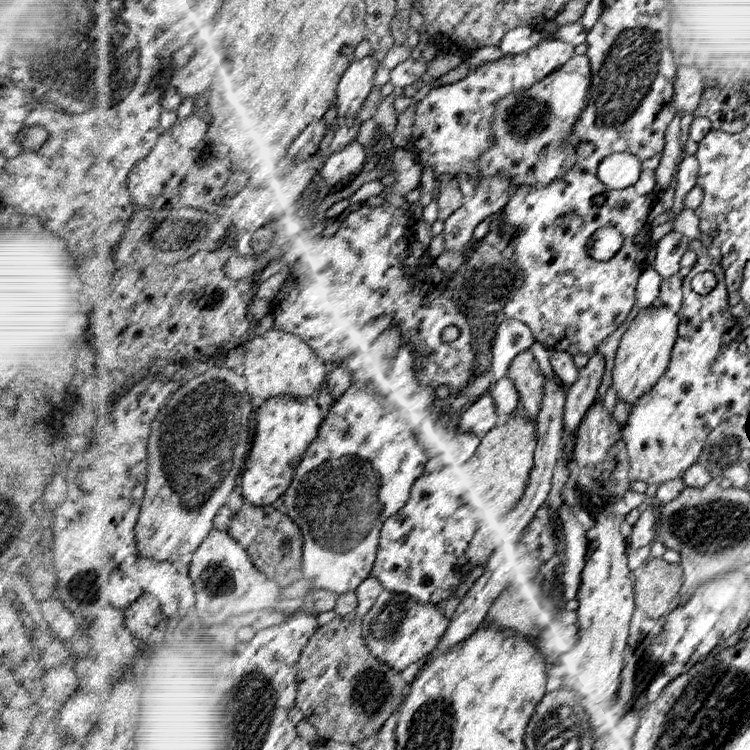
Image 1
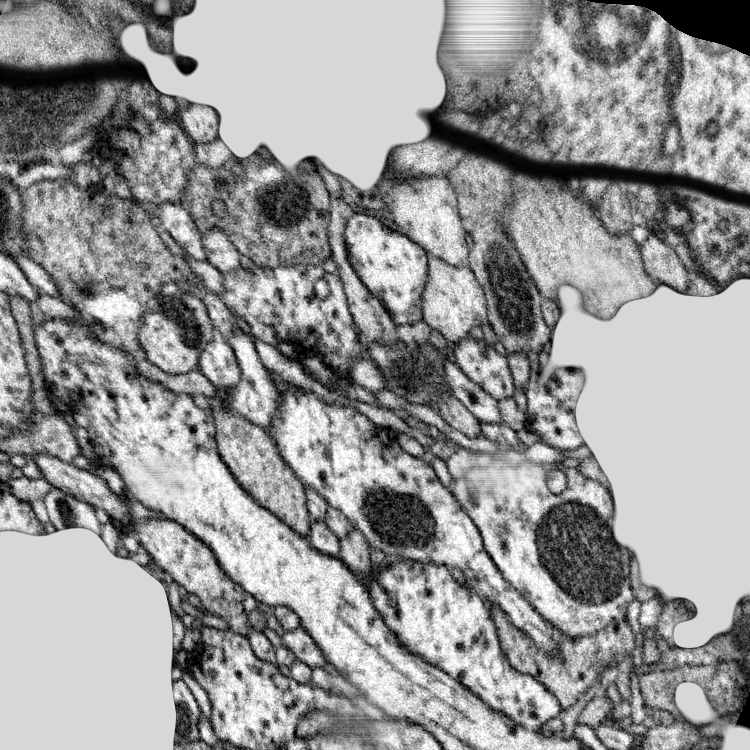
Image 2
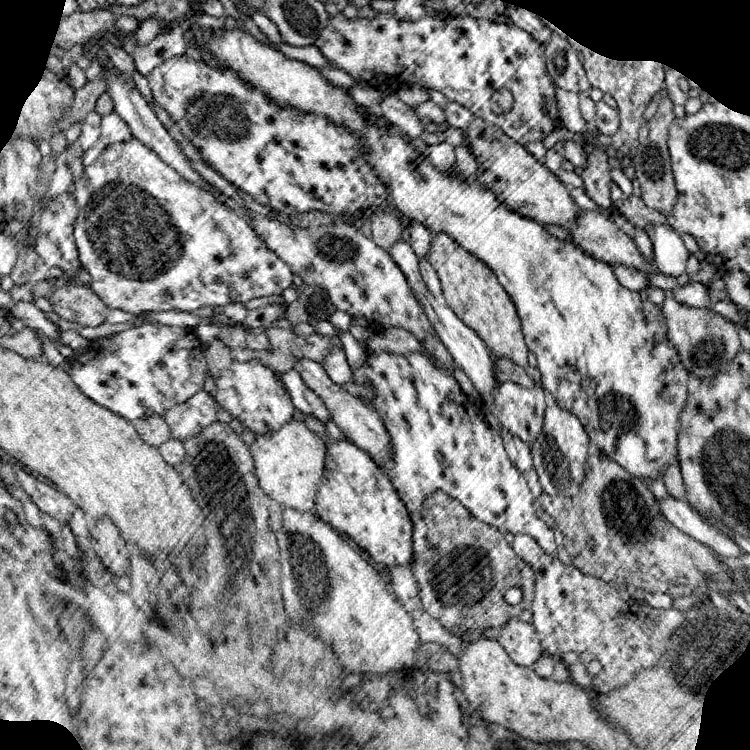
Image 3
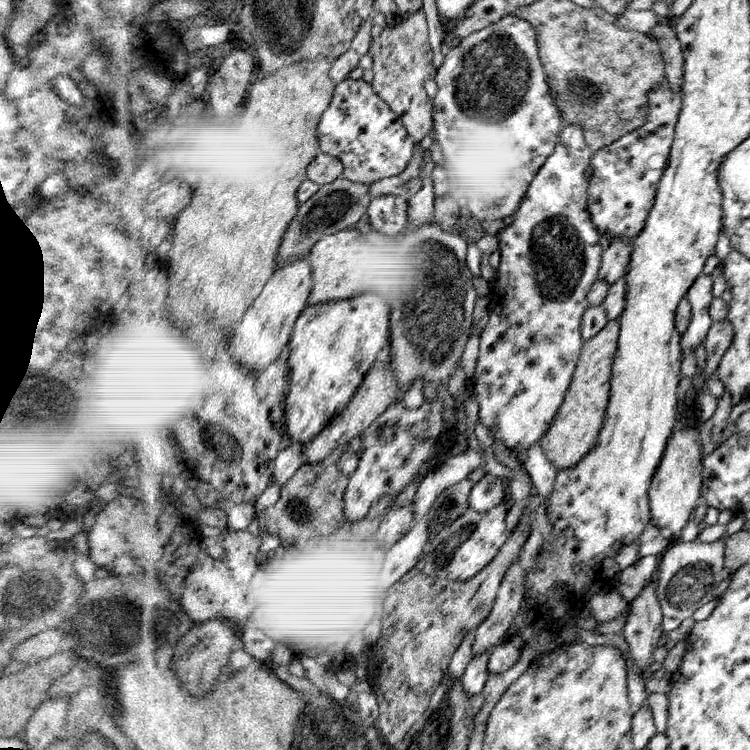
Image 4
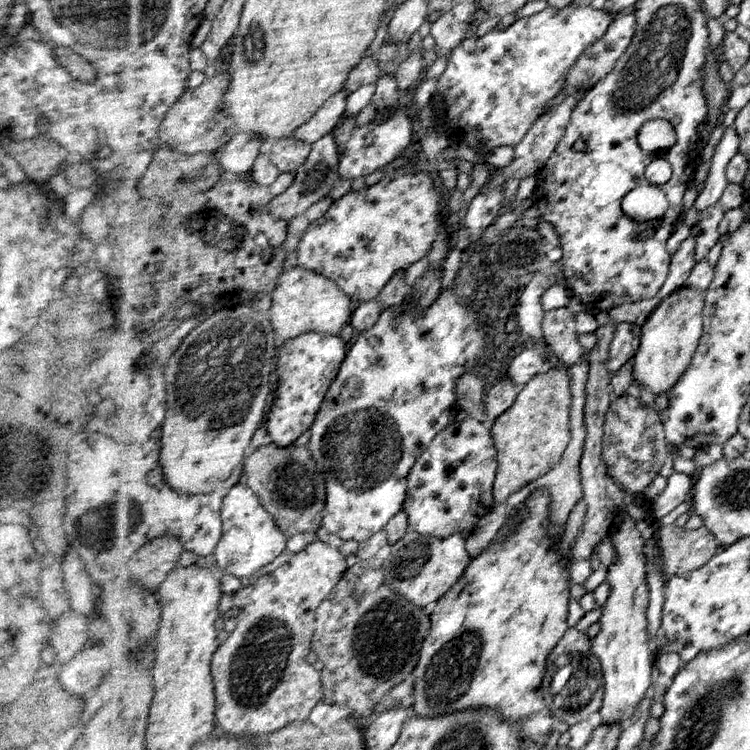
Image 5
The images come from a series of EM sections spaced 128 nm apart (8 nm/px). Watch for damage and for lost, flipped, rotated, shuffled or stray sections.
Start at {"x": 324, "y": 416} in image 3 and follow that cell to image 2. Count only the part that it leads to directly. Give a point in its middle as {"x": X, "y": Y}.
{"x": 484, "y": 408}

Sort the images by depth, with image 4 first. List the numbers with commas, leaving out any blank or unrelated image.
4, 2, 3, 5, 1

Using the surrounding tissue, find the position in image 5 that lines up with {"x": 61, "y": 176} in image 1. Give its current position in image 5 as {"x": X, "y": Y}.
{"x": 90, "y": 114}

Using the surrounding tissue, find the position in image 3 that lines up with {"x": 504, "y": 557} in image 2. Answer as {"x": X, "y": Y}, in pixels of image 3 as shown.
{"x": 222, "y": 221}

